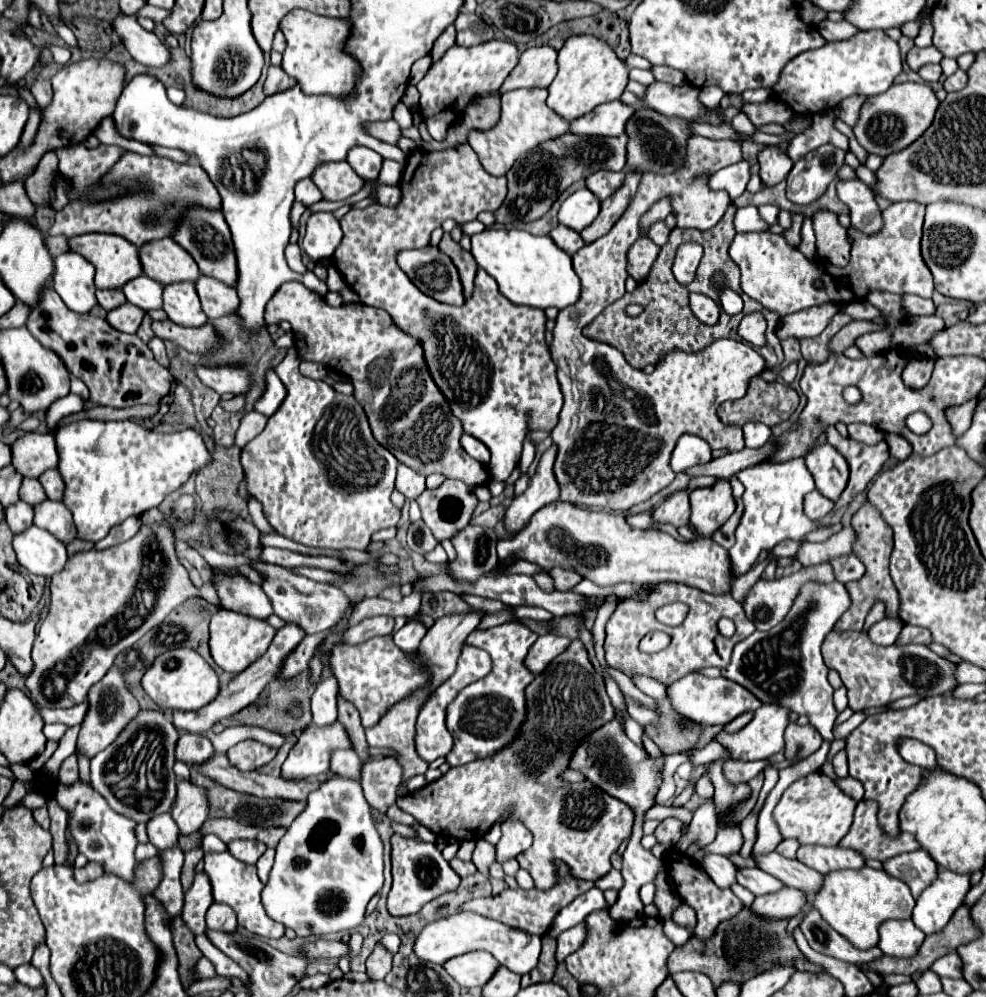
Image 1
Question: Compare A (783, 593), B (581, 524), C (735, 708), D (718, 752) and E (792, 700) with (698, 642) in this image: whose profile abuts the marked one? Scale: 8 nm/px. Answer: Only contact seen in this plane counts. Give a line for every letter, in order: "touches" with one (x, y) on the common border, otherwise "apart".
A: touches (747, 617)
B: touches (692, 587)
C: touches (682, 676)
D: apart
E: touches (734, 645)

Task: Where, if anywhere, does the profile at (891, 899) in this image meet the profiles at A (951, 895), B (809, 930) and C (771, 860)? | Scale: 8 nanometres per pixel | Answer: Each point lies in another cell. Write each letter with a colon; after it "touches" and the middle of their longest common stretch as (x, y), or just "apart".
A: touches (913, 909)
B: touches (836, 930)
C: touches (819, 889)

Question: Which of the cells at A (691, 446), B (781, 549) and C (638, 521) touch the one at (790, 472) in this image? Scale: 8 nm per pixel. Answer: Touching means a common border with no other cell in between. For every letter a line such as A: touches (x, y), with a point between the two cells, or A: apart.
A: apart
B: touches (784, 540)
C: apart

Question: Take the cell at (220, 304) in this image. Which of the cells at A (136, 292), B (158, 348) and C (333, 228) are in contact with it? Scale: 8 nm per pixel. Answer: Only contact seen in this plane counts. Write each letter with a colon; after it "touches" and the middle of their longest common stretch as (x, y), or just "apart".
A: apart
B: apart
C: apart

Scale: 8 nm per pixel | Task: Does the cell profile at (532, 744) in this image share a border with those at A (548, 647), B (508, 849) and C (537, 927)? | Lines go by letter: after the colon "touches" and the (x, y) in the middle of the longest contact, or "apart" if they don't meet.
A: touches (555, 657)
B: touches (527, 830)
C: touches (580, 879)

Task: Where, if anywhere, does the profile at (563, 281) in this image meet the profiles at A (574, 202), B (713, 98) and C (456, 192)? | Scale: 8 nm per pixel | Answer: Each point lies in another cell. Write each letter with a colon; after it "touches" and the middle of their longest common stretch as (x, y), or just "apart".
A: apart
B: apart
C: touches (505, 295)

